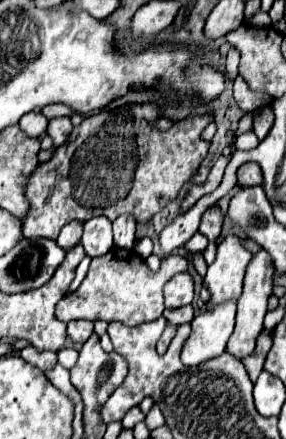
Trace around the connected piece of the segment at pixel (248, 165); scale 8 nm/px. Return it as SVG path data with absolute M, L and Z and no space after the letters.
M245 162L237 170L237 180L239 180L239 186L259 186L263 182L261 168L255 162Z

